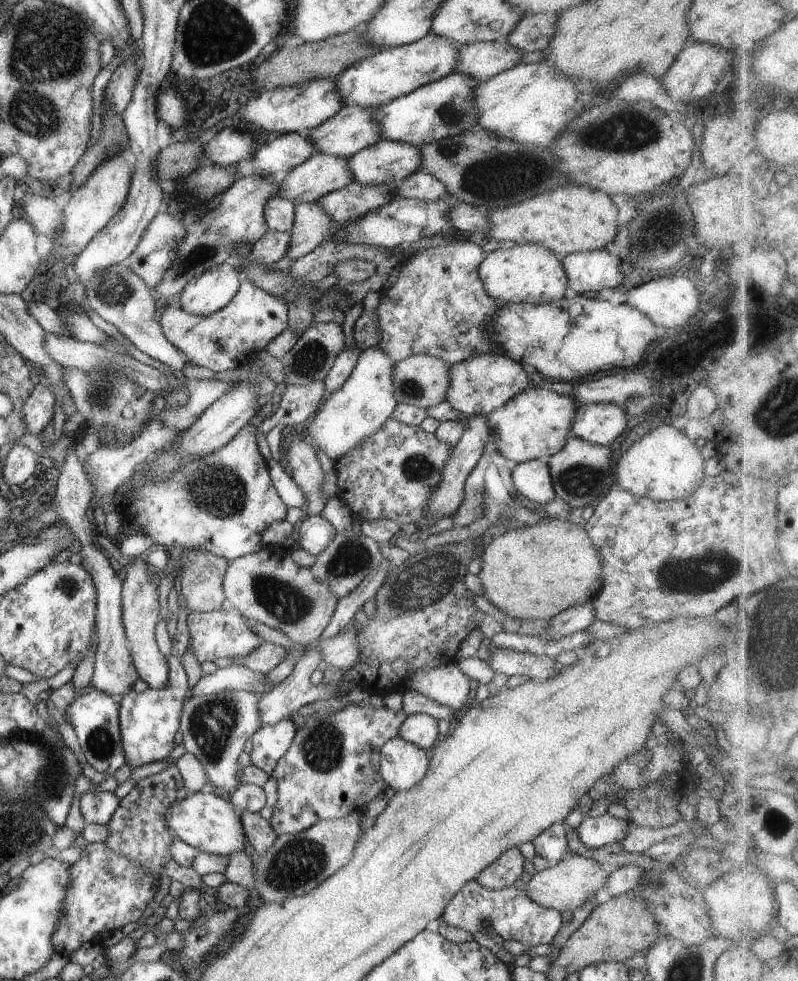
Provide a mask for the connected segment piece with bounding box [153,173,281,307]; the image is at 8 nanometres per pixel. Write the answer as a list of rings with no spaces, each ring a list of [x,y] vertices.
[[[258,173],[239,177],[221,194],[222,202],[218,208],[208,211],[208,214],[204,214],[198,222],[188,228],[188,234],[180,243],[172,266],[166,271],[159,286],[153,289],[160,307],[170,296],[180,294],[188,281],[220,263],[227,262],[238,244],[240,248],[250,246],[269,231],[265,221],[265,206],[270,198],[277,196],[276,190],[280,181],[274,176]]]

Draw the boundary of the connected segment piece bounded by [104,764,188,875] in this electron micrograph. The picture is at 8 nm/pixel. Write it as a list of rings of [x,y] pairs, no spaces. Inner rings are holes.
[[[174,764],[160,773],[136,781],[130,793],[119,800],[116,812],[108,821],[106,828],[109,835],[104,844],[135,865],[140,865],[148,873],[161,875],[165,872],[164,865],[171,859],[170,847],[175,839],[165,816],[173,802],[187,795],[182,775]]]

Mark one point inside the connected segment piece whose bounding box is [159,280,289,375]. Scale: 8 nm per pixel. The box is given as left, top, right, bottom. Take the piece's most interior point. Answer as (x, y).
(230, 338)

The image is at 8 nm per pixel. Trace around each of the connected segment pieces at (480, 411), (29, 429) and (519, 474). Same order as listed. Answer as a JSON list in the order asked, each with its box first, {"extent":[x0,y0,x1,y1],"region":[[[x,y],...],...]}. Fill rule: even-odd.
[{"extent":[446,352,534,417],"region":[[[484,352],[472,355],[466,360],[451,365],[449,370],[450,386],[446,400],[466,417],[487,415],[504,406],[511,398],[520,394],[534,382],[522,363],[512,360],[506,354]]]},{"extent":[21,384,55,436],"region":[[[35,384],[21,408],[25,422],[25,432],[40,436],[42,430],[52,420],[55,397],[43,384]]]},{"extent":[511,459,557,504],"region":[[[542,459],[517,464],[511,470],[515,489],[538,504],[557,498],[549,466]]]}]

